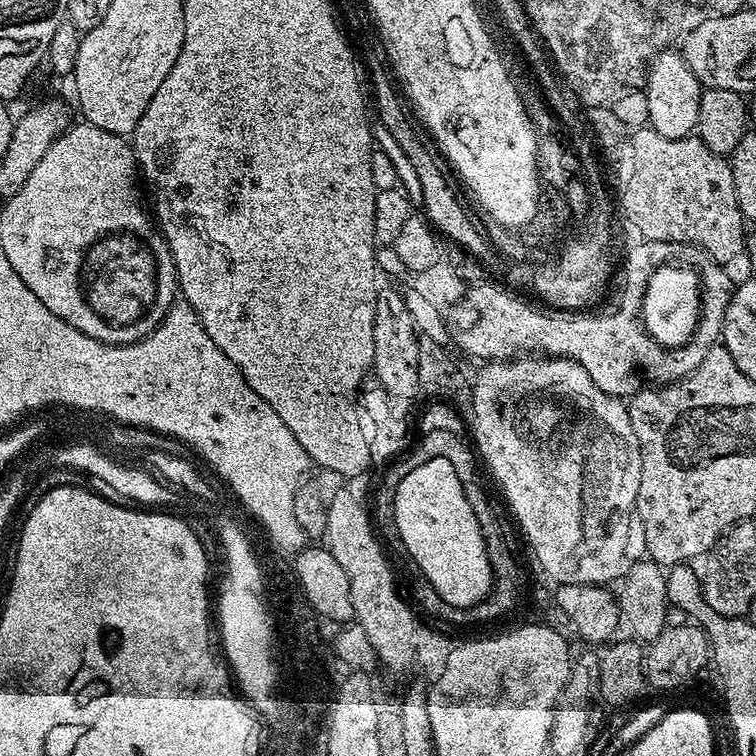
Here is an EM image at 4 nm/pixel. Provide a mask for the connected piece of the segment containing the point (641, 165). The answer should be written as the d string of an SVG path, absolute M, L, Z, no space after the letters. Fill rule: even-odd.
M649 126L635 129L631 136L630 151L634 154L635 167L631 183L621 197L619 211L623 219L635 222L648 236L659 237L668 244L691 244L693 248L700 248L707 259L717 265L734 255L743 257L746 252L746 221L738 206L731 163L714 154L714 150L707 148L696 134L666 138Z

